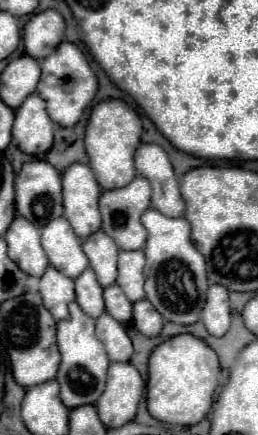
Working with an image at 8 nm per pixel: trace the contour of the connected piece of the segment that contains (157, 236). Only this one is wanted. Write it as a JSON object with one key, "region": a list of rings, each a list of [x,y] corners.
{"region":[[[148,208],[142,214],[142,224],[148,230],[148,240],[144,244],[144,254],[146,254],[144,274],[148,274],[144,284],[146,298],[168,322],[178,322],[178,324],[196,322],[200,318],[200,310],[204,308],[208,278],[206,278],[204,256],[196,250],[196,246],[190,240],[188,220],[168,218],[158,210]]]}

